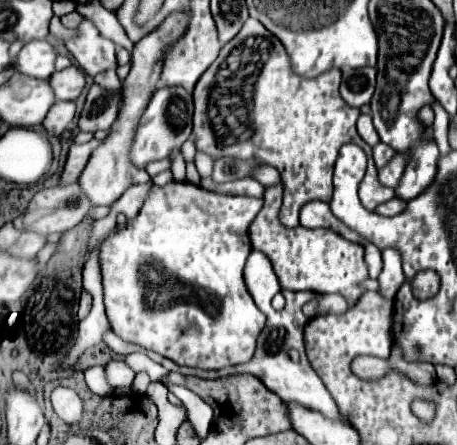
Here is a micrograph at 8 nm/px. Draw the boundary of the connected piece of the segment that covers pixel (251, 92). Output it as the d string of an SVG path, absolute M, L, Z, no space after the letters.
M249 18L245 26L239 30L239 34L221 48L217 60L209 66L209 70L205 70L205 74L199 78L195 86L195 92L193 92L195 148L213 158L229 156L229 158L241 158L241 160L257 160L261 164L269 164L277 168L284 187L279 219L283 226L291 228L291 226L298 226L300 209L305 202L313 202L313 200L331 202L331 194L333 194L331 178L333 178L337 152L341 150L343 144L349 144L349 142L357 144L365 148L365 154L369 158L367 174L363 182L359 184L359 200L365 206L365 210L373 212L379 204L391 200L395 192L377 182L377 168L373 164L371 146L361 140L355 128L355 122L361 112L345 104L345 100L339 96L339 84L341 84L339 70L329 70L321 74L321 78L315 78L313 82L305 82L305 78L297 78L291 72L289 56L285 54L285 48L281 46L281 42L273 38L273 34L269 34L269 30L265 30L265 26L259 20Z

